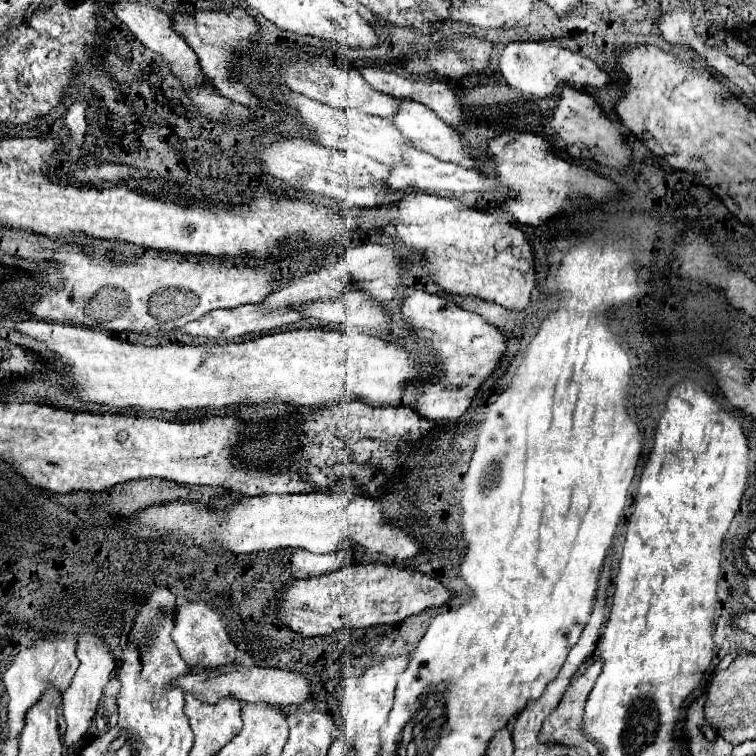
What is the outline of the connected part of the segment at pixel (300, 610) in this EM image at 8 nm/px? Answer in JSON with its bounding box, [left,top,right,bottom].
[279,565,453,637]

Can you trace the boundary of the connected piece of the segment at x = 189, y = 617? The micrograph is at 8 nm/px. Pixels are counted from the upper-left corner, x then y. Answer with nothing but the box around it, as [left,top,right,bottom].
[171,601,237,667]

